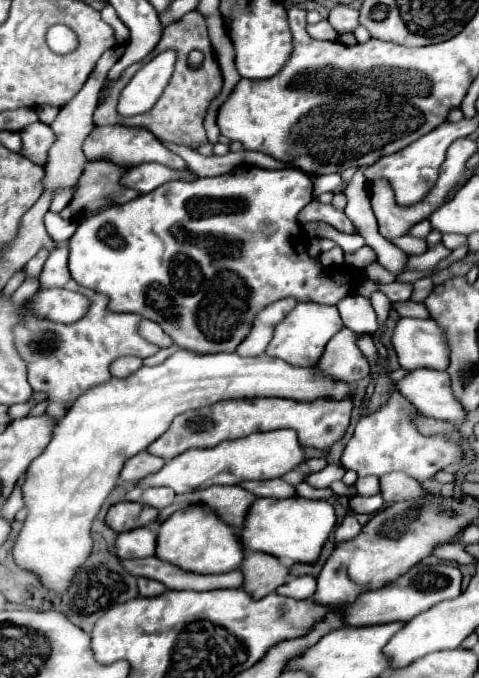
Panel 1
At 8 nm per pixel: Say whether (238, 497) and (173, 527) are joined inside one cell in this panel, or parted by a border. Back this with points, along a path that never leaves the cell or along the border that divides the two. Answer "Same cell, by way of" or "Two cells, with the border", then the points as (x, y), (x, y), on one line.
Two cells, with the border (157, 527), (177, 511), (197, 505), (210, 507), (213, 513), (218, 514), (228, 524)

